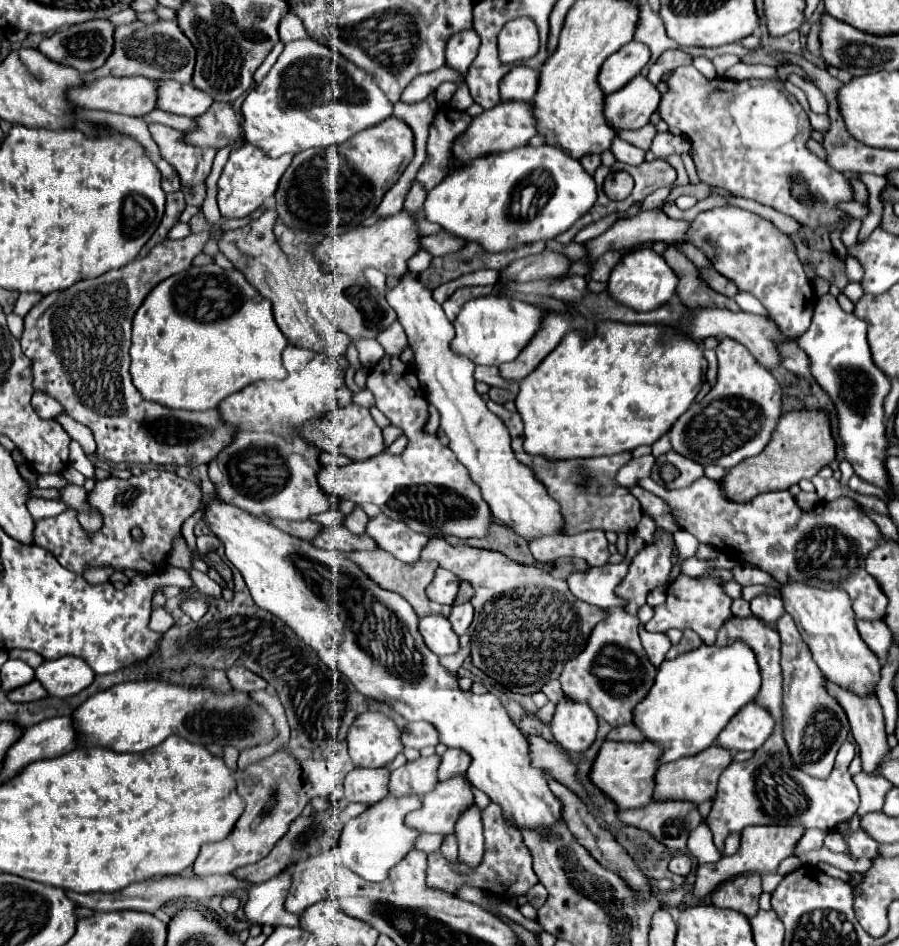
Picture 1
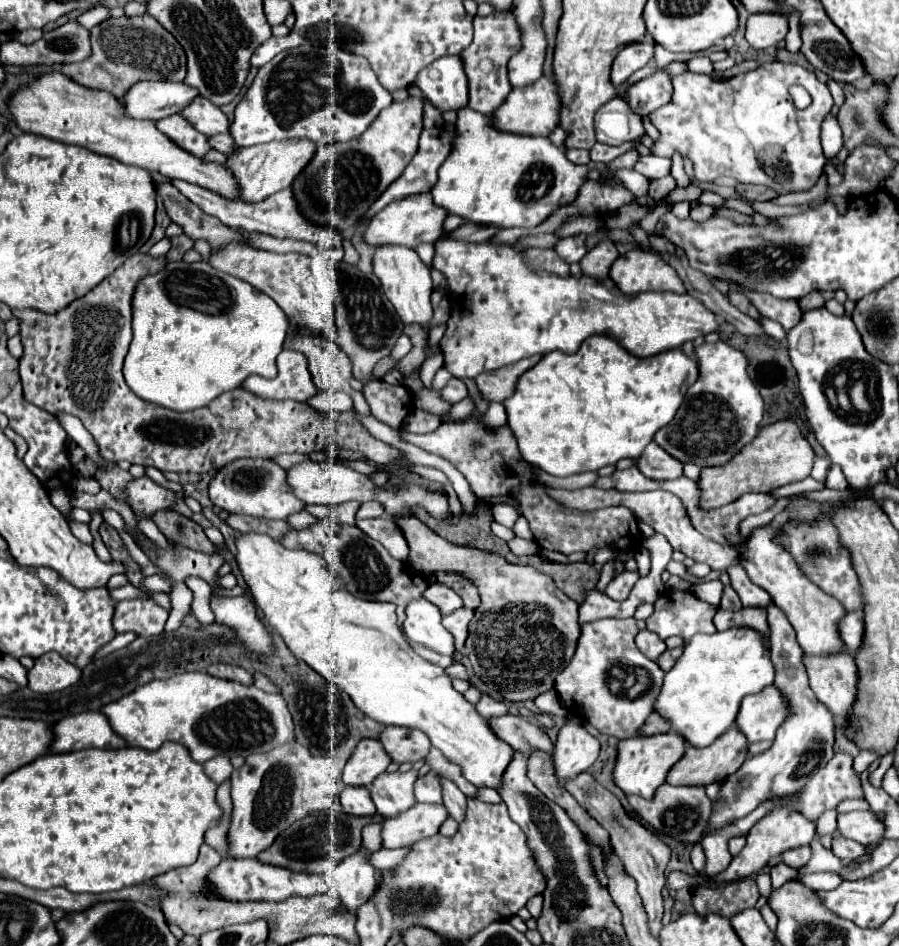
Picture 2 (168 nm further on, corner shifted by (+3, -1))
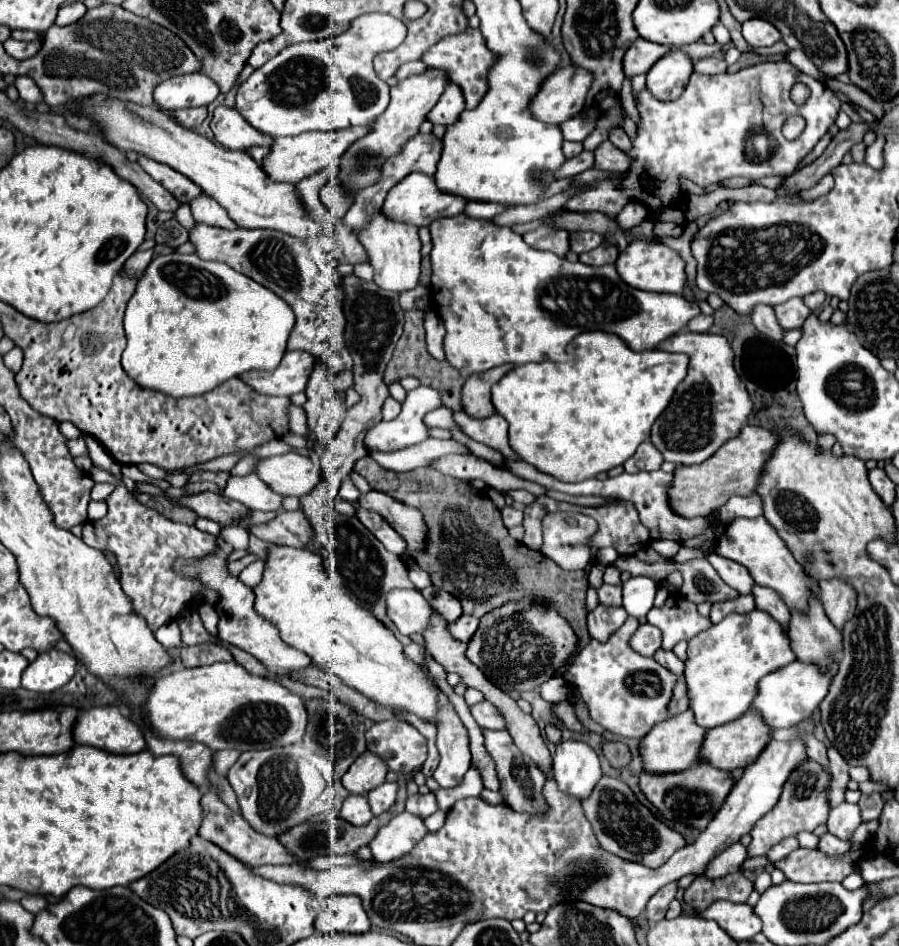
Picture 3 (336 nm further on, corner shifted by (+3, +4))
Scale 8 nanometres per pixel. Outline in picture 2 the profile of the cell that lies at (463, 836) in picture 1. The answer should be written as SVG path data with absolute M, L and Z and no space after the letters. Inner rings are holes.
M442 776L440 784L442 784L442 798L444 798L444 806L446 806L448 814L454 820L462 822L462 814L466 812L466 800L468 798L458 790L458 786L452 780L448 780L448 778Z

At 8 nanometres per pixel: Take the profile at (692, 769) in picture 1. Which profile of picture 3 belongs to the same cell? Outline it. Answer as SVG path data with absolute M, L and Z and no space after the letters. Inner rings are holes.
M750 709L746 711L746 715L738 717L736 721L730 721L726 725L720 725L720 727L714 727L712 731L706 733L704 737L704 743L700 747L700 757L698 757L698 763L710 763L722 771L734 771L738 767L746 767L750 765L758 753L766 747L766 743L770 741L770 727L760 719L760 715Z

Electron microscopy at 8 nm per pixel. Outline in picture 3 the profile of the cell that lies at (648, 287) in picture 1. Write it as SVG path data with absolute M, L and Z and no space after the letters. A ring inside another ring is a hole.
M632 241L624 251L620 251L616 259L616 271L630 287L646 289L646 291L658 291L658 293L682 293L686 285L686 273L684 273L684 261L676 251L662 243L642 243Z

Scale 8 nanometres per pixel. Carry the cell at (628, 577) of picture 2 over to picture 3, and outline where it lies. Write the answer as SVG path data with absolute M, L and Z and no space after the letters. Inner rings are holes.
M602 585L598 589L598 601L604 605L622 605L622 587L620 585Z

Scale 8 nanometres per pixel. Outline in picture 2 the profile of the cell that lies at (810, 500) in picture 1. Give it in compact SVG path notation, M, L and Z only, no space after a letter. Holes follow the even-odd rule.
M783 510L775 516L770 524L762 526L762 528L754 528L750 538L746 540L746 550L740 554L738 560L746 568L750 580L756 586L764 588L770 594L772 602L786 614L788 622L796 630L798 644L802 646L804 654L828 656L834 652L844 652L846 648L838 636L836 624L846 614L846 610L842 608L842 604L838 604L838 600L834 600L832 596L822 592L808 576L804 576L804 572L796 564L796 560L792 558L792 554L782 544L776 542L776 536L782 532L782 526L787 521L788 514Z

